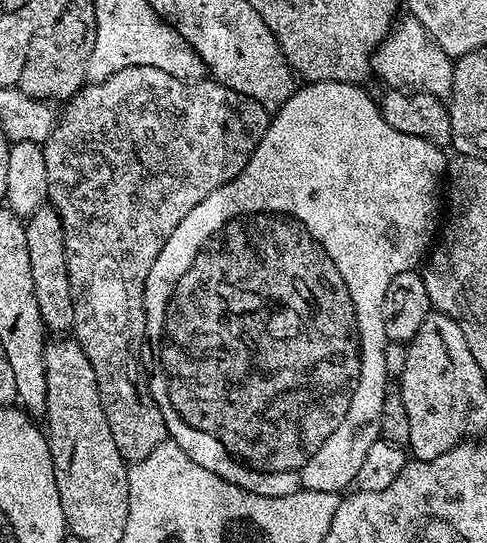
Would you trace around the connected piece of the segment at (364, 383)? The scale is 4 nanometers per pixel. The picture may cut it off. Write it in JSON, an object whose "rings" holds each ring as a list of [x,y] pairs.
{"rings":[[[309,83],[301,86],[294,90],[293,96],[270,118],[265,136],[259,141],[259,145],[254,149],[245,168],[230,183],[224,183],[222,187],[215,189],[207,197],[203,197],[203,201],[199,201],[199,205],[195,205],[195,209],[191,209],[191,213],[187,213],[187,217],[183,217],[183,221],[179,221],[179,225],[175,225],[175,233],[171,233],[171,237],[167,237],[163,249],[159,249],[159,257],[155,257],[155,265],[151,265],[151,273],[147,273],[147,285],[145,286],[144,346],[147,348],[147,358],[144,360],[143,370],[149,381],[151,397],[155,401],[155,405],[159,405],[159,413],[163,413],[168,438],[177,443],[179,449],[183,449],[183,453],[187,453],[187,457],[191,457],[191,461],[195,461],[195,465],[203,465],[203,469],[211,469],[211,473],[223,477],[223,481],[227,481],[231,485],[239,485],[244,491],[259,493],[267,497],[279,497],[296,491],[341,493],[346,490],[344,487],[348,483],[350,486],[356,480],[359,465],[363,465],[363,457],[367,457],[367,449],[371,449],[371,445],[381,433],[383,393],[387,382],[383,365],[383,353],[387,342],[383,329],[383,313],[381,312],[383,293],[387,293],[387,285],[391,285],[391,281],[395,281],[395,277],[399,277],[399,273],[417,271],[422,266],[427,252],[434,246],[435,236],[439,231],[439,216],[443,211],[443,180],[447,175],[446,152],[423,137],[411,137],[407,133],[399,133],[399,129],[391,129],[391,125],[387,125],[387,121],[381,115],[380,106],[364,91],[366,89],[364,86],[356,83]]]}

